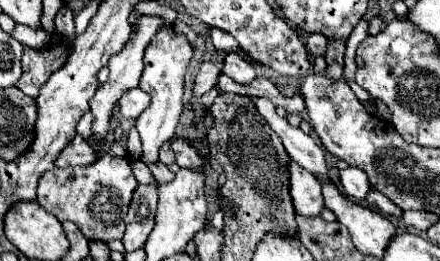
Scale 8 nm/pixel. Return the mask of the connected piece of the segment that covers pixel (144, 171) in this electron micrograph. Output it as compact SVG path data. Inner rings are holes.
M141 160L133 161L131 167L138 183L155 183L154 176L152 175L149 167L144 162L142 162Z

